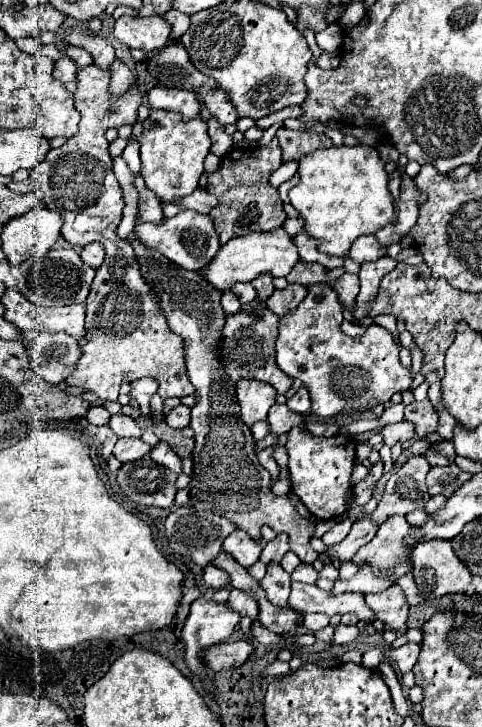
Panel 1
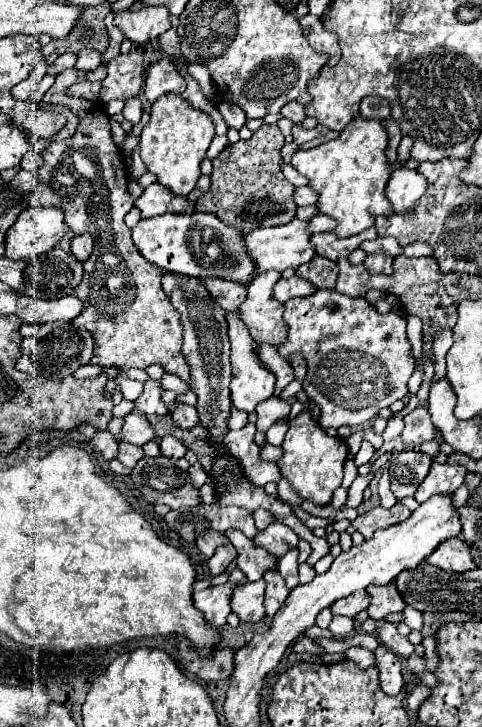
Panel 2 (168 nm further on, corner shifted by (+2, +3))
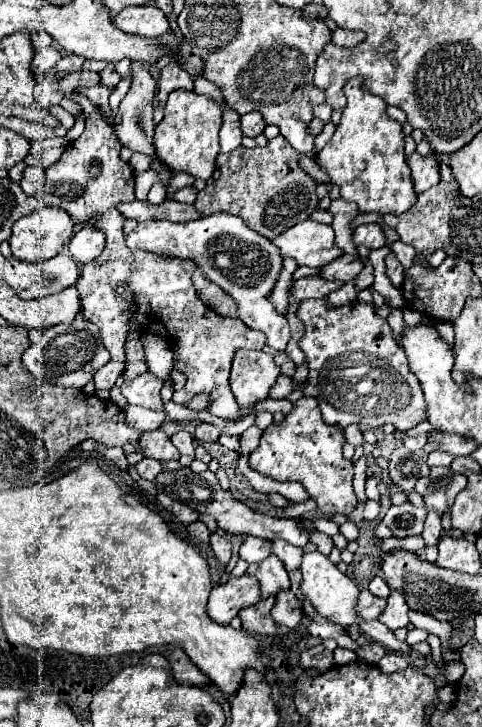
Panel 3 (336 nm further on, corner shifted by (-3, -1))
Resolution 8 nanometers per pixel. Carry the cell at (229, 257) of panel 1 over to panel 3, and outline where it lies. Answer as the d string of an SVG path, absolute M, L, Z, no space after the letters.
M312 219L290 227L290 231L284 231L272 243L280 247L282 257L294 257L298 265L308 267L324 267L344 253L334 243L334 229Z

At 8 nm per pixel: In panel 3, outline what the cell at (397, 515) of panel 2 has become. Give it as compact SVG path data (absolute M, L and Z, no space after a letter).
M404 503L400 507L390 507L382 523L386 523L396 537L420 535L424 529L426 513L426 507L414 507L410 503Z

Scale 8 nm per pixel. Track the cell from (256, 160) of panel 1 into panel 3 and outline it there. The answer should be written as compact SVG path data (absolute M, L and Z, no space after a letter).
M282 135L272 139L266 147L246 149L240 145L234 151L220 153L218 171L220 179L206 185L198 193L194 207L202 211L202 215L212 215L218 211L240 215L250 229L266 235L268 239L274 239L282 231L308 219L318 207L316 183L300 167L298 151L294 151Z

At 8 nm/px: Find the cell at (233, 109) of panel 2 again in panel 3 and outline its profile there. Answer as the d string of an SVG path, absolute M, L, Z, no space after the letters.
M252 111L252 113L246 113L242 117L242 131L244 135L248 137L258 137L264 133L264 127L266 127L266 121L264 117L258 113L258 111Z

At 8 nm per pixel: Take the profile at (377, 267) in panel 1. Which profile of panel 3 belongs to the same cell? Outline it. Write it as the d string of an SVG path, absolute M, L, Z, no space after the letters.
M390 253L386 257L386 275L390 277L390 281L392 281L392 285L396 289L402 287L402 283L404 283L404 267L402 267L402 263L398 263L394 253Z

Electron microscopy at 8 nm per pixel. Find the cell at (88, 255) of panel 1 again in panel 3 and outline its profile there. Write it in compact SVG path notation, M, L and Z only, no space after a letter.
M82 227L72 239L70 239L70 255L80 263L88 263L96 259L104 249L106 235L94 227Z

